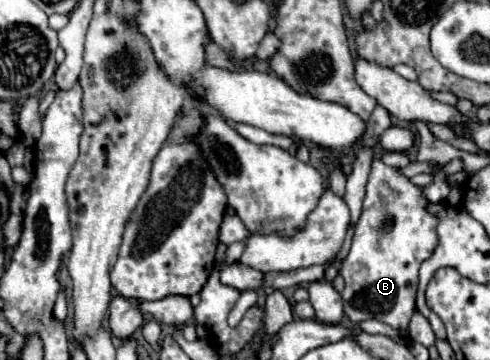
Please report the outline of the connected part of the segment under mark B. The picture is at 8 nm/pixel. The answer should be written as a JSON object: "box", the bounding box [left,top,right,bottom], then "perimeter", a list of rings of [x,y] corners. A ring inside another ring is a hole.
{"box":[340,159,436,329],"perimeter":[[[374,159],[366,185],[362,217],[356,225],[352,247],[342,263],[340,275],[346,281],[342,291],[344,315],[352,321],[380,319],[394,329],[406,329],[416,311],[418,269],[436,247],[436,217],[426,211],[420,187],[412,185],[398,169]]]}

